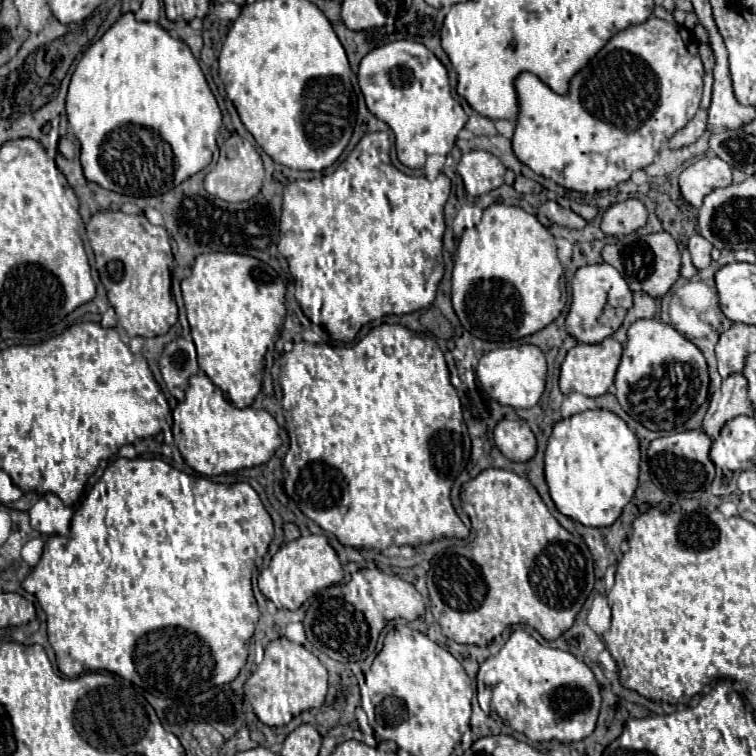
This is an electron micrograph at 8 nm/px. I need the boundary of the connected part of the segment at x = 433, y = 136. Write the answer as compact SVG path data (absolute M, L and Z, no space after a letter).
M393 41L383 47L377 47L375 51L367 53L361 59L359 65L359 87L365 95L367 109L381 121L385 121L391 131L395 133L395 148L399 161L405 167L411 169L421 169L425 165L425 159L429 155L447 155L457 139L457 133L465 127L467 115L461 109L461 105L451 97L451 87L449 87L449 75L443 63L427 51L421 43L415 41Z

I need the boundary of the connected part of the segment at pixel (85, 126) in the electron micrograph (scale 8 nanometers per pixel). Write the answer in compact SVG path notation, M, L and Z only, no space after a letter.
M125 13L99 41L95 41L81 57L81 61L75 67L75 73L71 77L69 83L69 93L67 93L67 119L69 119L69 127L73 131L73 135L77 137L81 149L79 149L79 161L83 167L83 175L87 177L87 181L93 181L97 185L101 185L103 189L121 193L121 195L133 195L133 197L151 197L151 195L163 195L167 193L171 187L177 187L179 183L183 183L185 179L189 179L191 175L199 173L201 169L205 169L211 163L213 157L213 149L217 147L217 135L219 135L219 127L221 127L221 109L205 81L205 75L197 63L197 59L193 57L193 53L189 51L189 47L179 41L173 39L165 29L161 29L157 23L141 23L135 21L133 13Z

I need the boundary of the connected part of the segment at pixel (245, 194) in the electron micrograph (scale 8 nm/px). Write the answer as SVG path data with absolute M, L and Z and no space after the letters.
M235 133L223 143L215 169L205 175L205 191L219 195L219 199L243 201L243 199L255 197L261 191L263 177L265 177L265 171L263 171L261 155L255 151L255 147L247 139L243 139Z

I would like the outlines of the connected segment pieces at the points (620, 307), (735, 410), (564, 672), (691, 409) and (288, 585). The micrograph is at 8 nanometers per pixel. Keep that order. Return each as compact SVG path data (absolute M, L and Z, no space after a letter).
M609 263L579 267L571 281L571 289L573 297L571 297L571 309L567 313L567 333L587 345L601 343L605 337L611 337L621 327L627 309L633 305L631 289L619 275L619 271Z
M741 373L723 379L721 389L711 397L707 415L703 419L703 431L715 441L723 425L737 415L753 417L753 405L747 399L747 379Z
M517 629L501 651L485 659L477 673L477 699L485 713L489 713L497 723L503 723L517 733L523 733L531 741L563 741L577 743L589 737L595 731L599 709L601 709L601 691L593 671L569 651L543 647L527 631Z
M657 319L635 321L627 335L627 347L615 375L619 405L651 431L673 431L685 425L707 399L709 373L703 353L671 325Z
M307 535L299 537L291 543L281 545L281 549L273 555L269 567L259 575L261 593L275 603L277 609L299 609L311 595L319 589L337 585L343 581L343 569L337 553L329 545L325 535Z

